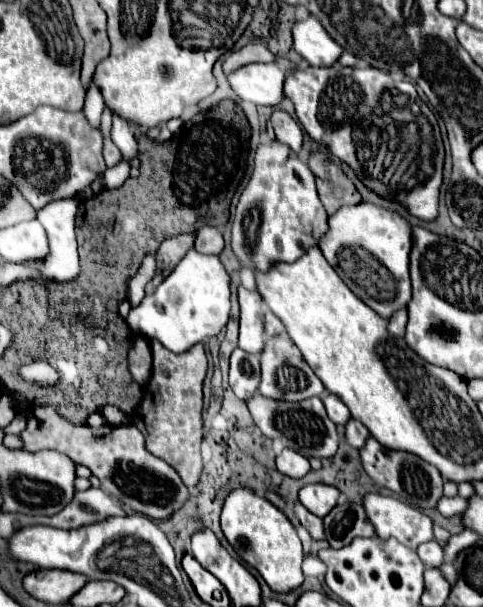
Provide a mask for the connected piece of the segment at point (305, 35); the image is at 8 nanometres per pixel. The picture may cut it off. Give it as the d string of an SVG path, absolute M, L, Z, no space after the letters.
M316 17L306 21L296 21L292 27L294 49L312 65L312 67L330 67L342 55L342 47L330 39Z

